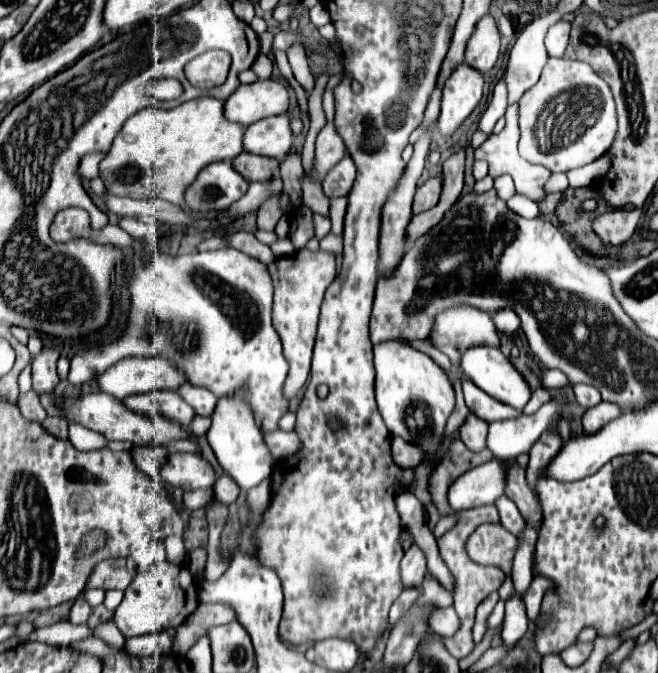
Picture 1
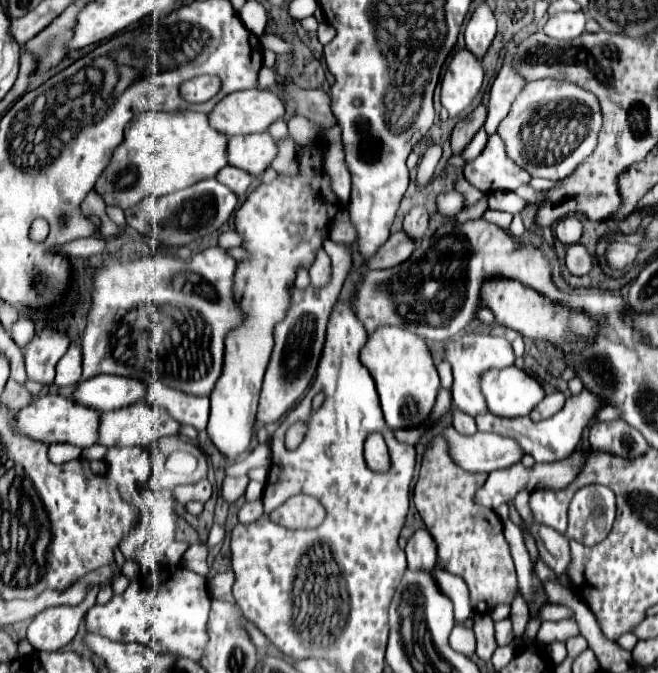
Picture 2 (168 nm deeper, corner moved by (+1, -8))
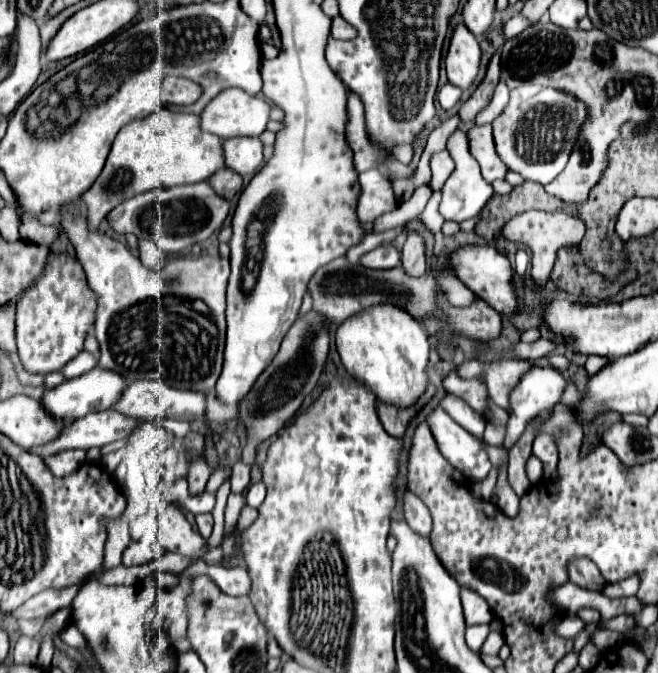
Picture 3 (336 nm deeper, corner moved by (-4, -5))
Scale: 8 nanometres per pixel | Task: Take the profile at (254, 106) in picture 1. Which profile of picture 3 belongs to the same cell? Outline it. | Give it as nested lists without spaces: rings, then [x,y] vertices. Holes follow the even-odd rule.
[[[224,88],[208,106],[200,112],[200,128],[204,132],[212,132],[218,138],[234,138],[234,136],[260,136],[266,130],[270,114],[270,104],[262,96],[250,96],[240,88]]]

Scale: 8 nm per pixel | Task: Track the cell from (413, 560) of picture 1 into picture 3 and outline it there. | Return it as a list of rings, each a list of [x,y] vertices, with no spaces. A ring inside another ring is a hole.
[[[410,490],[404,492],[404,518],[414,532],[418,532],[422,536],[430,534],[430,530],[432,530],[430,512],[424,506],[424,502],[416,494],[412,494]]]

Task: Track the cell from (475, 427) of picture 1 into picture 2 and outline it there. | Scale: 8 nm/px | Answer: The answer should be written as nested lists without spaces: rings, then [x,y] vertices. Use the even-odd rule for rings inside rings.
[[[459,409],[453,411],[453,427],[463,433],[463,435],[475,435],[477,433],[477,425],[475,425],[475,419]]]

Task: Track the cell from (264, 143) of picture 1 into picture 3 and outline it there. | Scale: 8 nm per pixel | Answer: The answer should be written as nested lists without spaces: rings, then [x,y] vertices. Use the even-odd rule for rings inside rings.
[[[228,138],[222,142],[226,168],[238,172],[240,176],[252,176],[264,166],[262,142],[258,138]]]

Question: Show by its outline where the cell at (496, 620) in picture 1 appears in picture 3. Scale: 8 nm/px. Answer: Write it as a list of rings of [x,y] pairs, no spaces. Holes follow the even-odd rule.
[[[490,632],[490,636],[486,638],[486,642],[482,646],[482,652],[484,654],[498,654],[502,644],[504,644],[504,634],[502,632]]]

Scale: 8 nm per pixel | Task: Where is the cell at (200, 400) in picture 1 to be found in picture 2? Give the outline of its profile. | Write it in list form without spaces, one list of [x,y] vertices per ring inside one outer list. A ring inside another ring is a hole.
[[[151,383],[145,395],[145,401],[149,405],[167,409],[169,415],[177,419],[181,425],[193,425],[197,431],[203,431],[207,427],[209,397],[195,397],[195,395],[187,395],[183,391],[165,387],[161,383]]]

